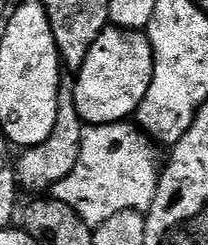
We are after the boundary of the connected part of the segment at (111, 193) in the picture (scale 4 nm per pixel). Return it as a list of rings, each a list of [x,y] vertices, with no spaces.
[[[128,121],[85,124],[78,163],[70,175],[50,190],[53,200],[72,207],[93,229],[122,211],[134,210],[147,214],[156,198],[162,172],[159,148],[142,129],[140,131],[130,124]]]

